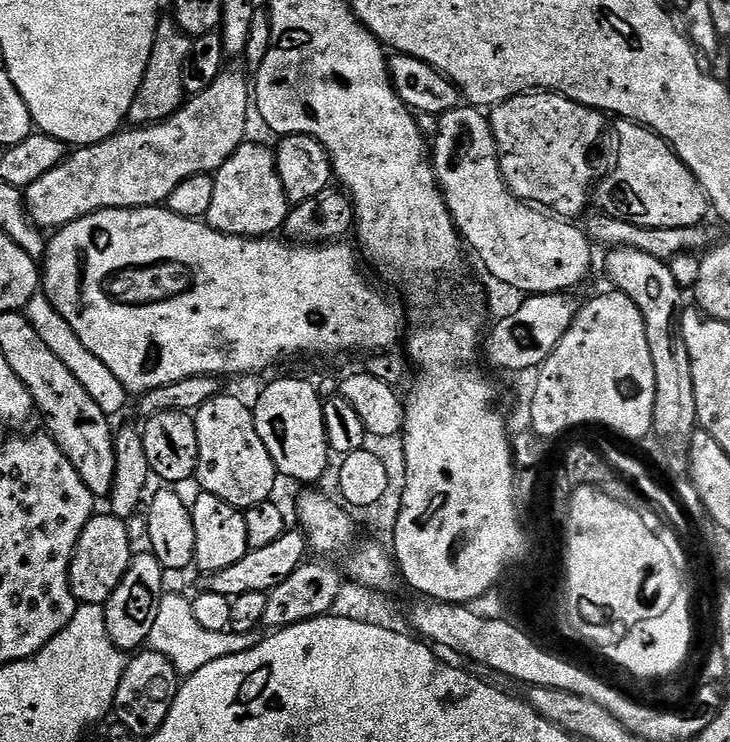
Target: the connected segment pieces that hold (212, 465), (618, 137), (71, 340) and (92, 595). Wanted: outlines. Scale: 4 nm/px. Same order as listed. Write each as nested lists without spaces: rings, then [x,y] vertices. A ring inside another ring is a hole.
[[[217,394],[210,398],[194,413],[198,430],[198,466],[194,480],[195,483],[200,483],[198,486],[200,492],[214,494],[214,498],[222,498],[222,502],[230,502],[230,506],[243,510],[272,499],[278,473],[270,458],[270,450],[266,450],[262,438],[258,438],[253,409],[249,405],[247,408],[236,396],[224,395]]]
[[[617,119],[614,124],[614,163],[606,181],[612,188],[621,188],[620,200],[602,204],[609,216],[620,216],[639,228],[677,228],[705,223],[709,215],[708,195],[694,174],[678,158],[676,151],[656,132],[635,124],[633,120]]]
[[[43,294],[30,298],[26,315],[30,326],[34,326],[34,330],[38,330],[38,338],[42,338],[42,342],[46,342],[46,346],[50,346],[50,350],[54,350],[54,354],[58,354],[59,360],[71,370],[74,378],[78,378],[78,382],[82,382],[86,394],[90,394],[90,398],[94,398],[94,402],[98,402],[98,407],[110,418],[116,418],[116,415],[127,406],[130,394],[122,386],[122,382],[118,382],[118,378],[114,378],[113,372],[100,359],[94,358],[94,354],[90,354],[90,350],[86,350],[86,346],[82,346],[82,342],[78,342],[78,334],[74,334],[74,330],[70,330],[70,322],[66,322],[66,318],[62,318],[62,314],[58,314],[56,307]]]
[[[96,514],[82,530],[68,571],[72,593],[80,604],[107,604],[118,582],[122,582],[134,555],[132,536],[128,533],[128,527],[129,525],[117,516]]]

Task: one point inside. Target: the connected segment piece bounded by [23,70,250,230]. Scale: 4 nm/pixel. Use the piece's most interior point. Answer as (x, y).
(137, 169)

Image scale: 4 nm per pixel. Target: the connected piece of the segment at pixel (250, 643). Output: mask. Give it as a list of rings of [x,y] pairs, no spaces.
[[[169,591],[160,599],[160,613],[154,618],[154,630],[150,634],[147,647],[153,652],[161,652],[185,677],[193,676],[202,666],[210,666],[210,662],[218,662],[218,658],[226,658],[234,654],[242,654],[254,646],[258,646],[261,637],[256,632],[215,633],[206,630],[197,621],[192,609],[193,601],[178,593]]]

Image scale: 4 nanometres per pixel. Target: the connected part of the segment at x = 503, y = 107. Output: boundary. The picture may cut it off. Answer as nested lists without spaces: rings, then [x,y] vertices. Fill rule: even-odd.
[[[547,90],[523,92],[496,105],[491,109],[490,123],[506,186],[525,204],[539,206],[562,220],[583,217],[592,183],[610,168],[607,122],[605,113],[597,108],[587,108]]]

